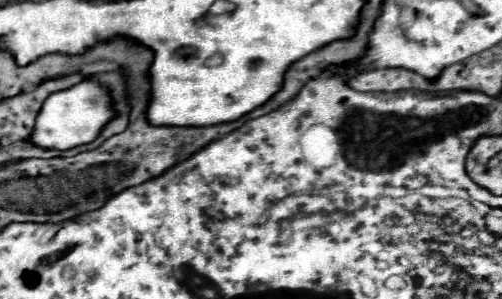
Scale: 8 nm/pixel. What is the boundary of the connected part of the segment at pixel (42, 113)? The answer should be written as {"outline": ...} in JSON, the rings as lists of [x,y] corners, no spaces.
{"outline":[[[83,80],[67,90],[49,94],[49,98],[43,102],[43,108],[37,114],[35,130],[31,132],[29,142],[39,148],[65,152],[75,146],[93,142],[99,136],[101,128],[113,118],[115,118],[115,108],[109,90],[95,80]]]}

